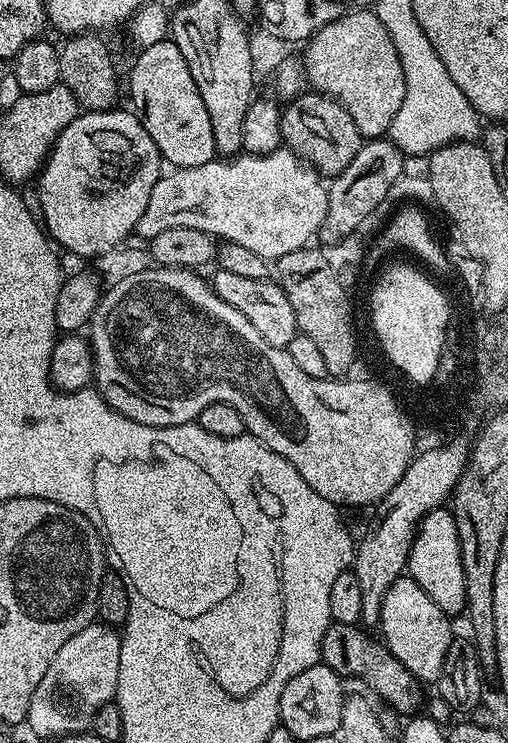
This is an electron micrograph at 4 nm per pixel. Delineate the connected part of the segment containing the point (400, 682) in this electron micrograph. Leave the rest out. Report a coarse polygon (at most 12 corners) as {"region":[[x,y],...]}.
{"region":[[329,624],[321,661],[415,713],[421,685],[375,635]]}

